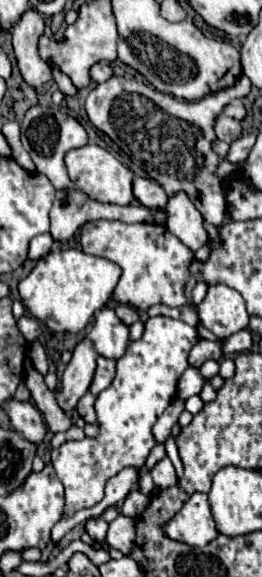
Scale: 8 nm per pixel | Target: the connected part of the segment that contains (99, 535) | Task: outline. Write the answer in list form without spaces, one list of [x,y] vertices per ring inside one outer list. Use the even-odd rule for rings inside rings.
[[[91,518],[91,520],[87,520],[87,524],[85,524],[85,530],[87,530],[87,534],[101,546],[101,548],[109,548],[107,544],[105,544],[105,532],[107,532],[107,522],[103,520],[103,518]]]

